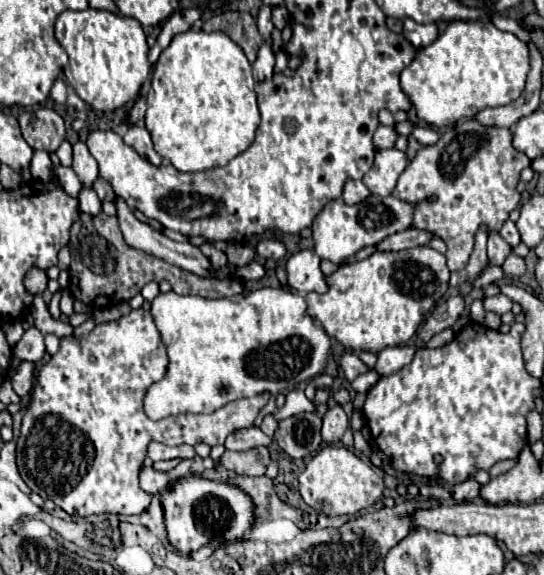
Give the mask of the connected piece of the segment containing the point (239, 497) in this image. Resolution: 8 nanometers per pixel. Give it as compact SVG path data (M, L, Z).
M186 478L164 492L164 514L170 544L180 552L198 550L208 542L222 546L240 540L252 526L252 500L240 488L206 478Z

